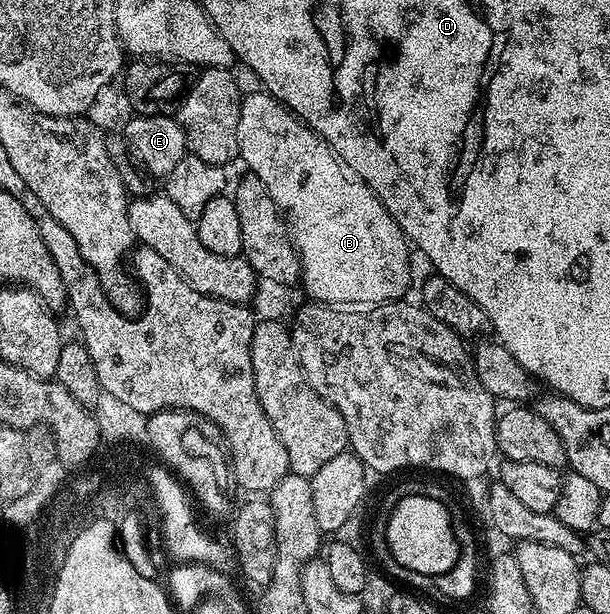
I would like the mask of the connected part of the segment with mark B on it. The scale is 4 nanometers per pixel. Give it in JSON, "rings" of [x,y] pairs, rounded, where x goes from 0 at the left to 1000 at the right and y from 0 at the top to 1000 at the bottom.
{"rings":[[[423,148],[423,151],[405,151],[397,156],[395,179],[392,181],[392,256],[397,264],[402,261],[403,270],[400,274],[407,280],[431,292],[444,324],[464,349],[474,384],[479,386],[480,399],[493,423],[492,463],[500,464],[500,477],[507,482],[502,485],[541,500],[616,500],[659,489],[666,482],[664,476],[670,471],[670,406],[674,407],[674,399],[664,378],[654,370],[654,363],[648,363],[648,357],[634,344],[631,332],[618,322],[610,308],[597,295],[575,285],[572,277],[559,267],[557,256],[546,248],[544,239],[508,204],[502,204],[487,186],[467,178],[461,166],[452,158],[446,158],[443,151]]]}

